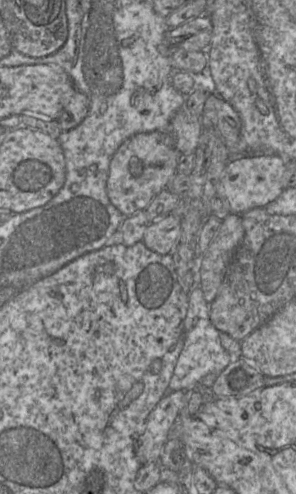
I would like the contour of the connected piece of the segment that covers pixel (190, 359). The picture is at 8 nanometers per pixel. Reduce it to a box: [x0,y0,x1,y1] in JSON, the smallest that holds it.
[168,283,242,392]

